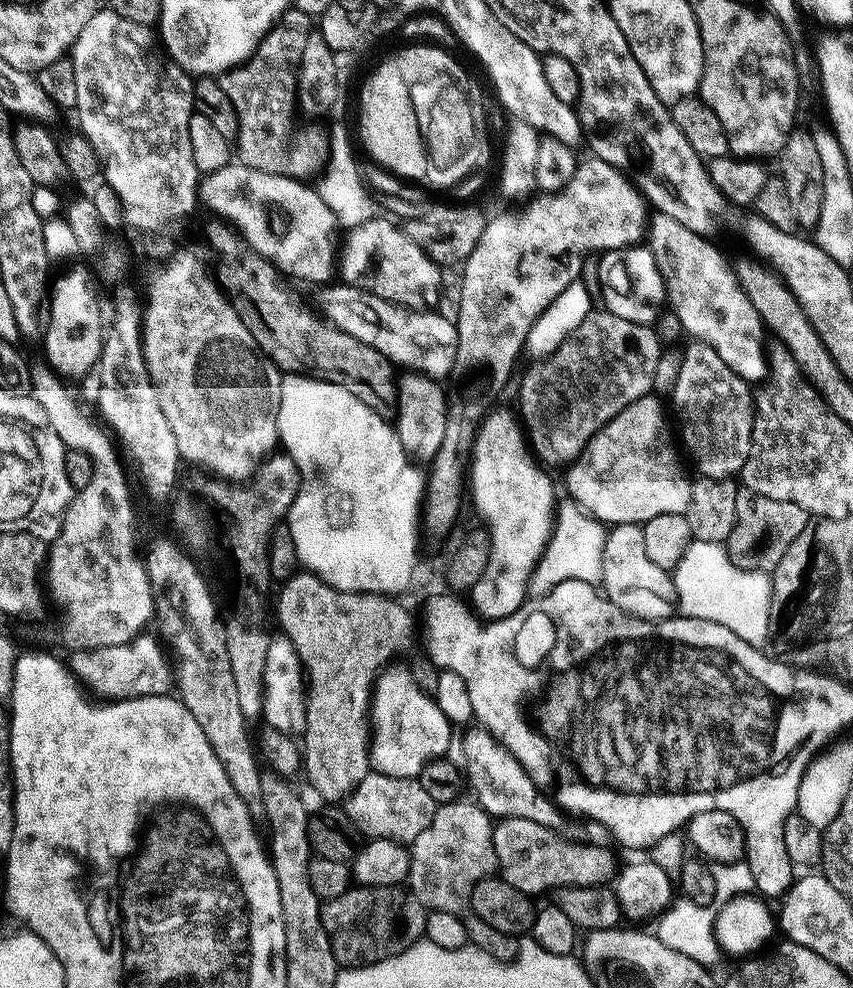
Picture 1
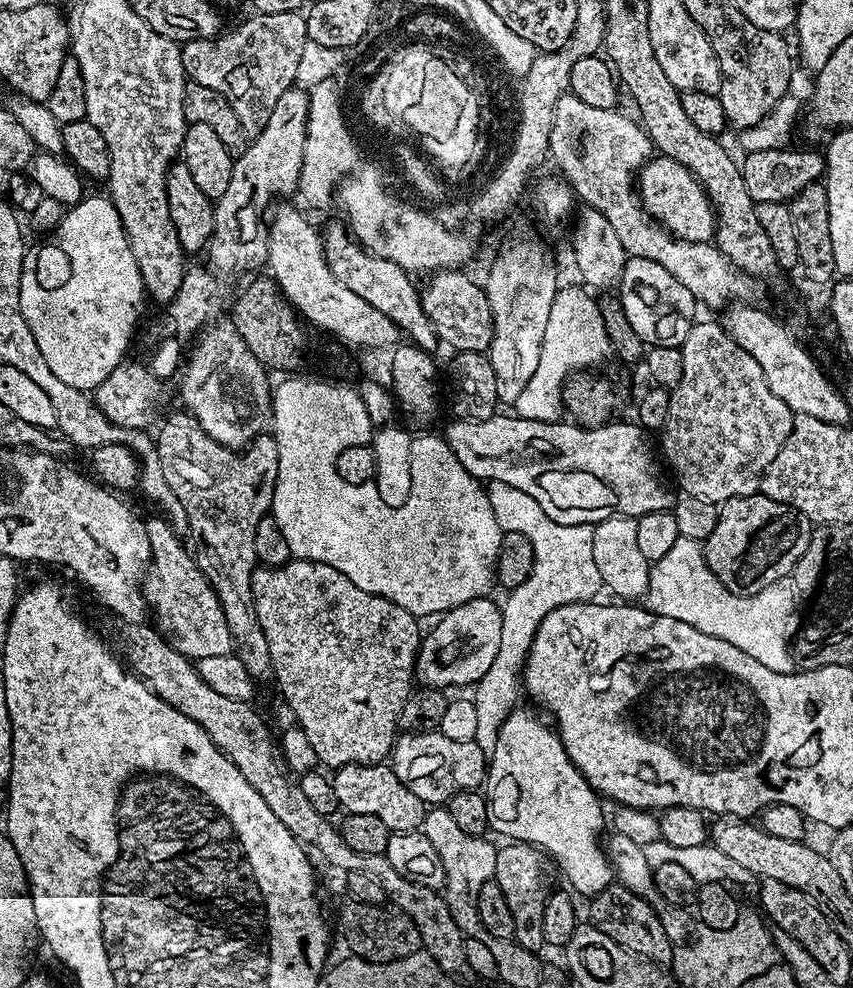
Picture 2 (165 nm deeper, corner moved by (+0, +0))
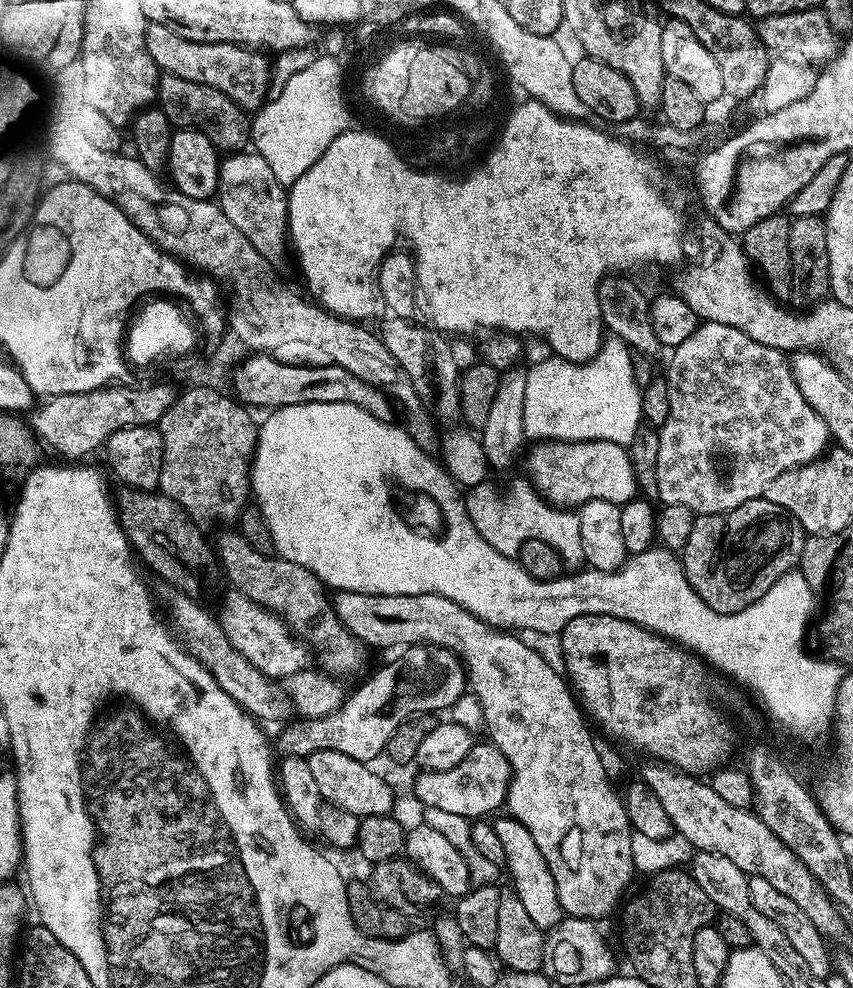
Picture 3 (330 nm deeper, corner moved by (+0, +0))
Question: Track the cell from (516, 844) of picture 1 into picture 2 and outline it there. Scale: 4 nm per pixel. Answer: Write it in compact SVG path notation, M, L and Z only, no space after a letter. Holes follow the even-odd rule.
M508 842L505 843L505 845L505 848L501 847L496 853L496 875L494 879L496 884L502 890L502 894L506 894L506 902L510 906L510 914L514 914L514 926L516 927L516 934L514 939L516 943L521 944L526 950L539 953L541 949L545 947L544 935L542 934L542 914L546 910L546 906L548 905L548 898L550 895L550 887L548 888L548 872L546 869L544 869L544 860L546 861L546 856L545 853L541 851L541 849L531 844L525 844L523 842Z

